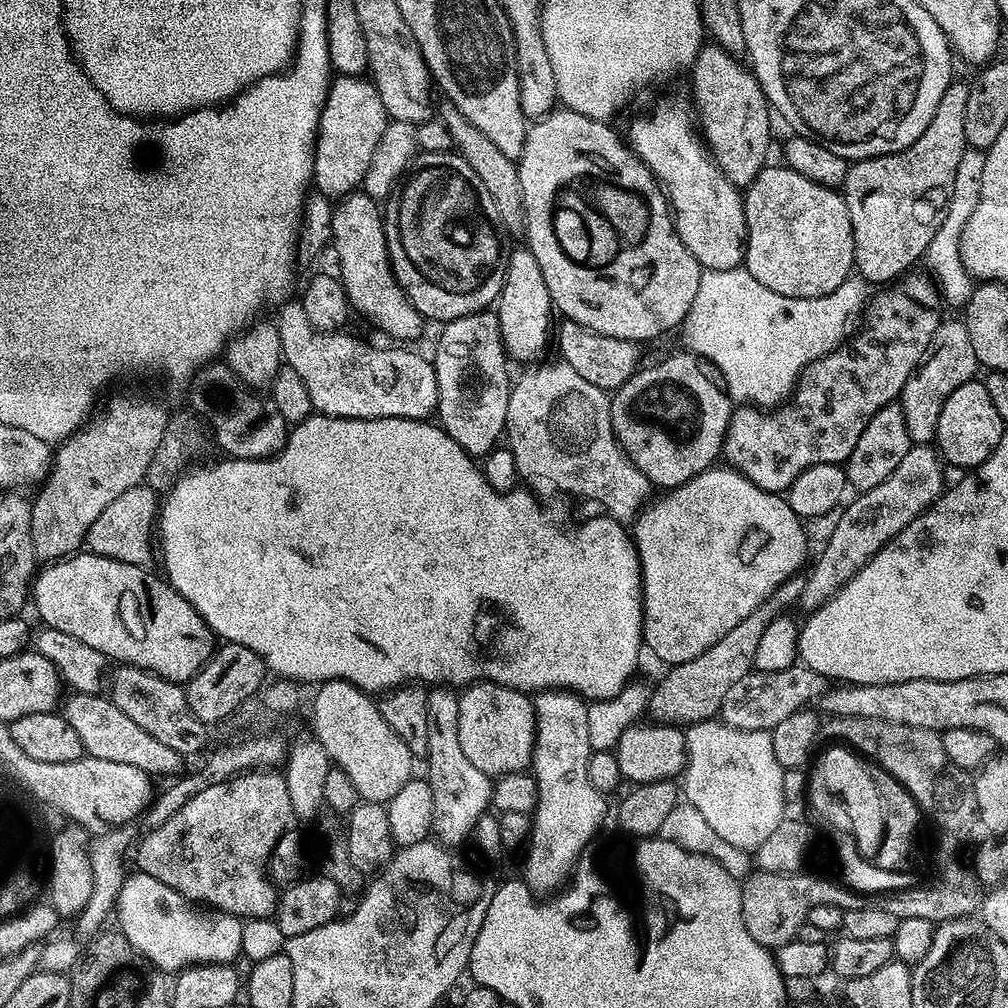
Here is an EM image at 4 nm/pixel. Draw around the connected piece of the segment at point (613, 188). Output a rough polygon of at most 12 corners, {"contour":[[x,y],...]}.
{"contour":[[557,106],[518,161],[552,307],[645,342],[702,269],[655,174]]}

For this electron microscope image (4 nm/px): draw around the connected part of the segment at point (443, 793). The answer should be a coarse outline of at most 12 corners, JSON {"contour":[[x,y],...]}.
{"contour":[[428,692],[431,835],[471,837],[492,802],[458,739],[460,697]]}

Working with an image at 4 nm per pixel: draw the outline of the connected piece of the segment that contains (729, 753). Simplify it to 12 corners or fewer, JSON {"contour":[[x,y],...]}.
{"contour":[[695,725],[683,799],[755,850],[786,818],[771,731]]}

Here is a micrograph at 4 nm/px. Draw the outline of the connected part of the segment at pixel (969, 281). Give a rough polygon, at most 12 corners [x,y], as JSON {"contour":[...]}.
{"contour":[[968,148],[927,271],[945,305],[963,306],[974,281],[962,262],[962,230],[982,194],[986,155]]}

